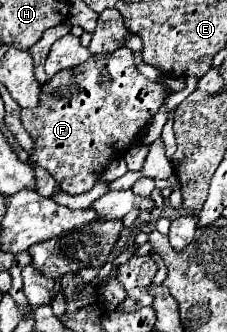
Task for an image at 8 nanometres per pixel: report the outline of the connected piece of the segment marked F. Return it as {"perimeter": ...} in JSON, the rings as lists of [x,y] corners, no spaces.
{"perimeter":[[[124,46],[112,54],[90,56],[90,60],[86,60],[84,64],[60,70],[42,86],[40,104],[36,108],[20,110],[22,124],[34,142],[30,164],[46,168],[66,194],[86,192],[94,186],[98,176],[112,160],[124,156],[124,150],[136,140],[136,134],[140,134],[144,126],[152,120],[162,102],[164,90],[136,70],[132,50]]]}

